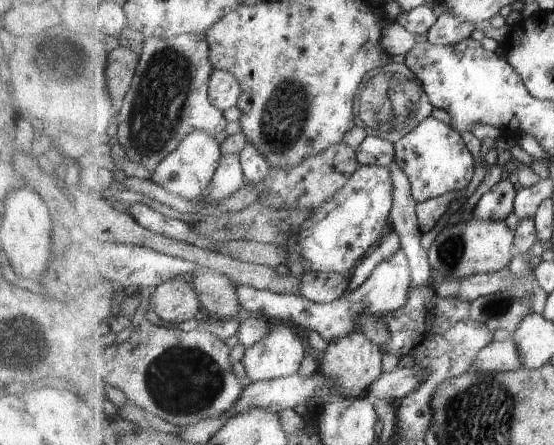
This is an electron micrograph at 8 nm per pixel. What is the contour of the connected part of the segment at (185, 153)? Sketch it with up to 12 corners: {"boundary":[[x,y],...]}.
{"boundary":[[195,130],[150,179],[195,212],[223,154]]}

